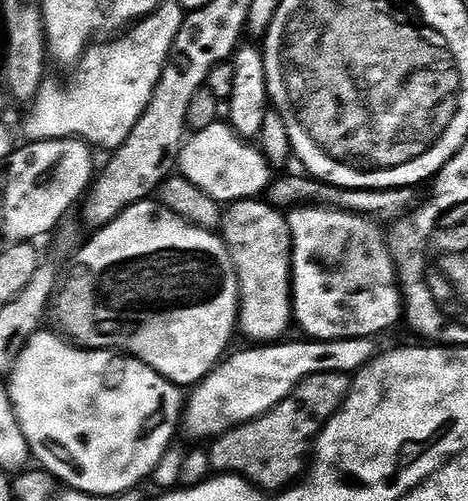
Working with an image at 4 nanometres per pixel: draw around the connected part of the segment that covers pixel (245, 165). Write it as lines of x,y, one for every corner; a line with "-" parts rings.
216,120
203,130
194,131
184,141
177,170
206,196
220,204
254,199
266,193
275,178
274,169
262,149
239,137
223,120

